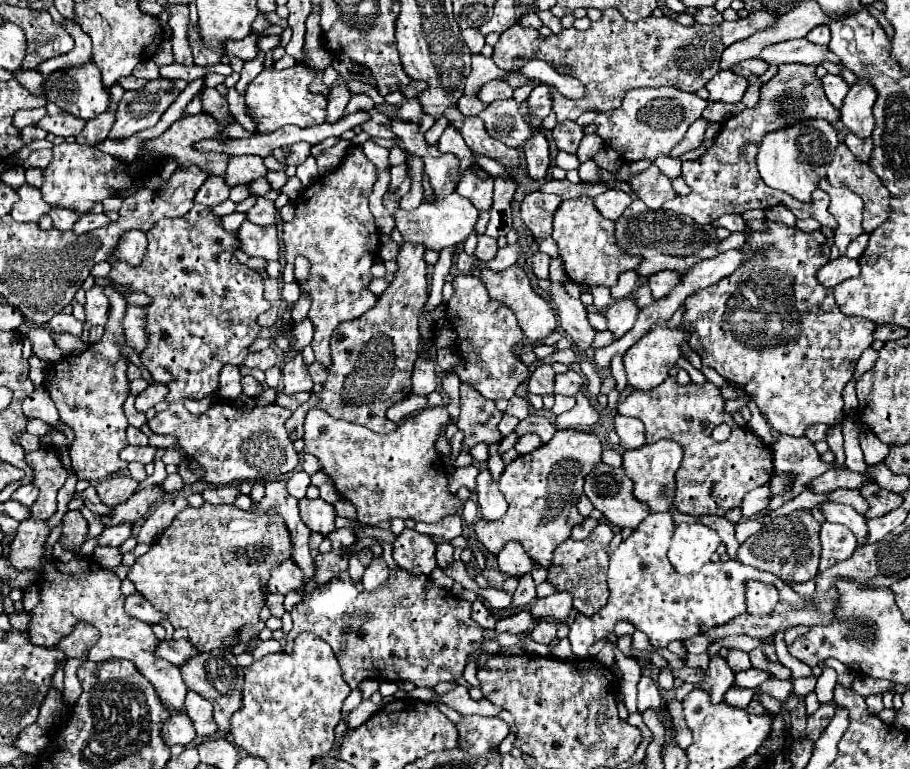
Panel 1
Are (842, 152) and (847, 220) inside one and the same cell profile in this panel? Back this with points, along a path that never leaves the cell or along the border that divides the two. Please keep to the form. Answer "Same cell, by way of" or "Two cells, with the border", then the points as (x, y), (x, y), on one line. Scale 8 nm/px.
Two cells, with the border (827, 178), (833, 187), (850, 189), (862, 198), (864, 203), (863, 219), (861, 221), (863, 232)

